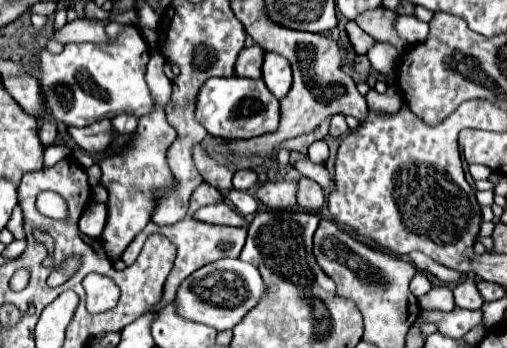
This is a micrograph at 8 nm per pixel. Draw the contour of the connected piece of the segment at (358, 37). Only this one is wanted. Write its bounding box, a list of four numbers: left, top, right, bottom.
[345,22,373,54]

